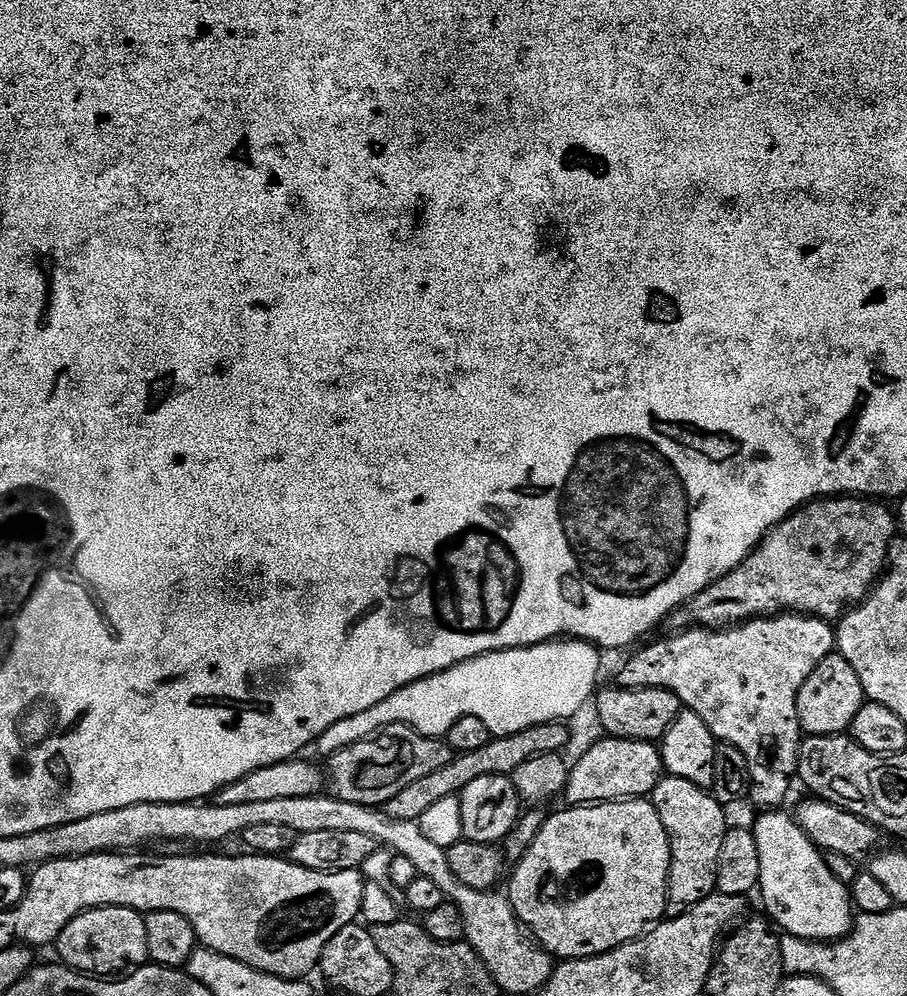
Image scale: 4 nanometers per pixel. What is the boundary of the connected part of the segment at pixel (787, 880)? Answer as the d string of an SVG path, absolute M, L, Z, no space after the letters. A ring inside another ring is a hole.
M768 810L757 818L752 833L758 842L758 862L762 862L758 896L764 899L764 908L769 912L767 915L771 923L781 933L804 940L838 941L848 935L854 921L854 905L849 885L834 878L825 853L800 829L795 819L789 813L787 816L784 810Z

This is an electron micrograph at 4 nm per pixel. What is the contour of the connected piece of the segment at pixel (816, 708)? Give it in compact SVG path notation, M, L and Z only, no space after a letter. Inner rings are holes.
M839 654L827 656L802 682L802 690L798 690L798 718L800 727L809 736L839 736L847 733L854 722L854 714L862 710L866 697L862 690L862 682L858 682L858 674L854 674L854 666L846 662Z

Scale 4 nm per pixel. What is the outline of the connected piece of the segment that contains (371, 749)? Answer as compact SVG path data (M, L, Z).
M391 724L375 736L354 742L354 746L346 746L327 757L326 784L331 795L342 802L376 808L388 804L394 794L402 794L406 786L434 774L434 770L442 770L442 766L446 766L453 755L447 739L424 736L404 724Z

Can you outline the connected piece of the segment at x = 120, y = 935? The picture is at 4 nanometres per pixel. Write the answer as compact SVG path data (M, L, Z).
M91 908L88 912L71 920L61 930L55 942L54 951L60 955L59 963L63 967L93 978L112 978L117 974L127 973L129 970L143 968L149 963L144 916L132 908Z

